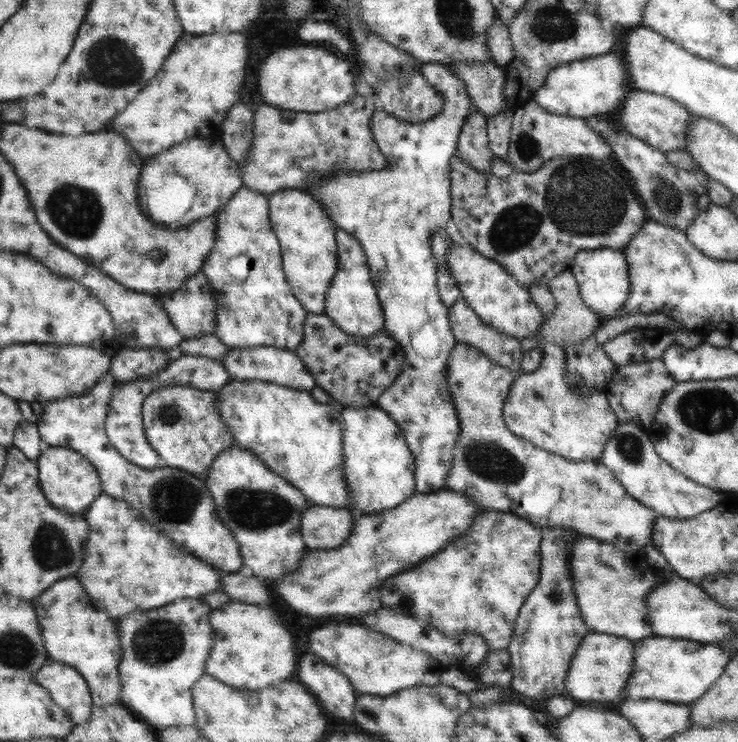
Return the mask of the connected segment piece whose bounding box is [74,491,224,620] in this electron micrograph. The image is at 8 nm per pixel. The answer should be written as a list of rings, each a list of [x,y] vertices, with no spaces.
[[[104,491],[85,510],[89,533],[84,543],[84,556],[80,568],[74,575],[90,597],[92,606],[108,613],[108,618],[124,620],[131,612],[145,611],[172,604],[179,598],[202,598],[210,592],[219,591],[224,571],[208,564],[180,548],[169,536],[157,531],[148,521],[142,520],[132,507],[123,500],[108,496]]]

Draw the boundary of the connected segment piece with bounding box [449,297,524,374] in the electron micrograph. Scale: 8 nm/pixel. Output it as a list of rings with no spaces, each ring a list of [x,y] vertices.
[[[462,297],[449,307],[449,319],[458,343],[479,348],[490,360],[518,374],[524,352],[518,338],[490,328]]]

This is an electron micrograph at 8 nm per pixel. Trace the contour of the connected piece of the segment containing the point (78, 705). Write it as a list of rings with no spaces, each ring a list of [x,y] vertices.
[[[47,661],[32,678],[49,692],[74,725],[90,718],[93,707],[91,692],[75,668],[58,661]]]

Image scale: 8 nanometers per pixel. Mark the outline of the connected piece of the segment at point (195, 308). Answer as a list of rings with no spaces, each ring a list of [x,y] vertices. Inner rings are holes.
[[[201,270],[185,281],[178,294],[162,294],[159,299],[168,318],[184,339],[215,334],[217,304],[206,274]]]

